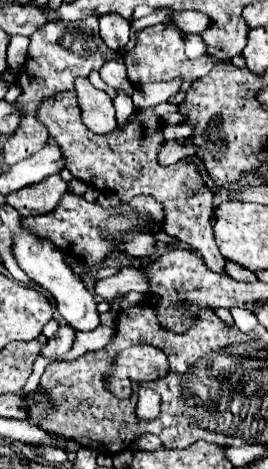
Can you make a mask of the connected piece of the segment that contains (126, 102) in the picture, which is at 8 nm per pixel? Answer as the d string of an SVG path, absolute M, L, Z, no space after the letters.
M116 90L116 98L112 100L112 104L116 108L116 120L118 120L118 124L126 124L126 118L134 112L132 98L128 94L124 94L122 90Z

